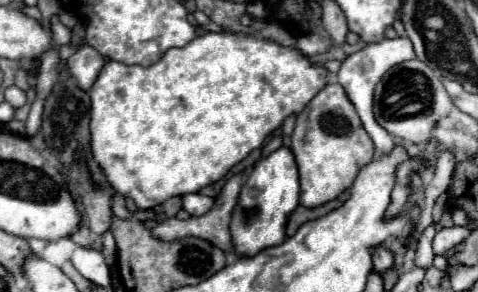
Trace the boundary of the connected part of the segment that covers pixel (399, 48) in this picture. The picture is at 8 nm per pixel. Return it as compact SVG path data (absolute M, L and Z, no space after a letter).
M398 36L398 38L384 38L380 42L370 42L366 44L362 50L350 54L344 62L342 62L342 68L338 70L338 84L344 88L348 100L354 104L366 132L370 134L374 146L376 146L376 154L386 154L390 152L390 148L394 148L396 140L374 120L374 114L372 114L372 94L374 94L374 86L378 84L378 80L396 64L402 64L410 58L414 58L414 48L410 44L410 40L406 36Z

